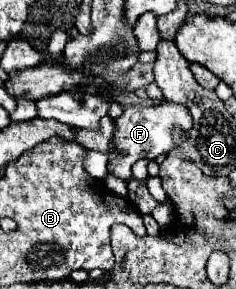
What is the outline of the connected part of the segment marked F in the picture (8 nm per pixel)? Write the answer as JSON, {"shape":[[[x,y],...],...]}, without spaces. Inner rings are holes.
{"shape":[[[161,103],[161,105],[149,105],[149,107],[125,107],[123,115],[115,121],[117,129],[115,129],[115,137],[113,143],[115,147],[125,155],[119,161],[111,161],[109,163],[109,173],[115,173],[119,179],[129,179],[125,175],[131,173],[131,165],[145,157],[145,159],[155,159],[161,153],[169,153],[171,149],[175,149],[175,141],[183,141],[181,137],[175,137],[175,129],[181,129],[181,133],[187,137],[187,133],[191,131],[191,113],[185,105],[171,105],[171,103]]]}

